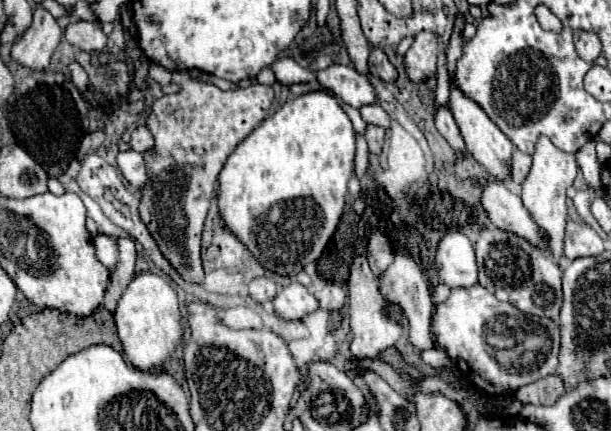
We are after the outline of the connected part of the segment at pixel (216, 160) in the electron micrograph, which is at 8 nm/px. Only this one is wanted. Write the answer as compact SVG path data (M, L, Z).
M175 71L173 81L181 87L177 93L163 95L159 101L153 103L151 121L145 119L145 125L153 133L155 145L151 151L145 151L145 165L147 165L147 185L141 189L141 203L139 203L139 217L147 225L151 237L155 237L159 251L171 267L183 277L187 283L203 283L203 267L201 267L201 231L209 211L209 203L213 199L213 191L217 185L219 171L223 169L227 157L235 151L235 147L267 117L267 111L273 103L273 89L269 85L251 83L249 87L239 87L235 91L221 91L215 85L207 85L195 81L185 71Z

